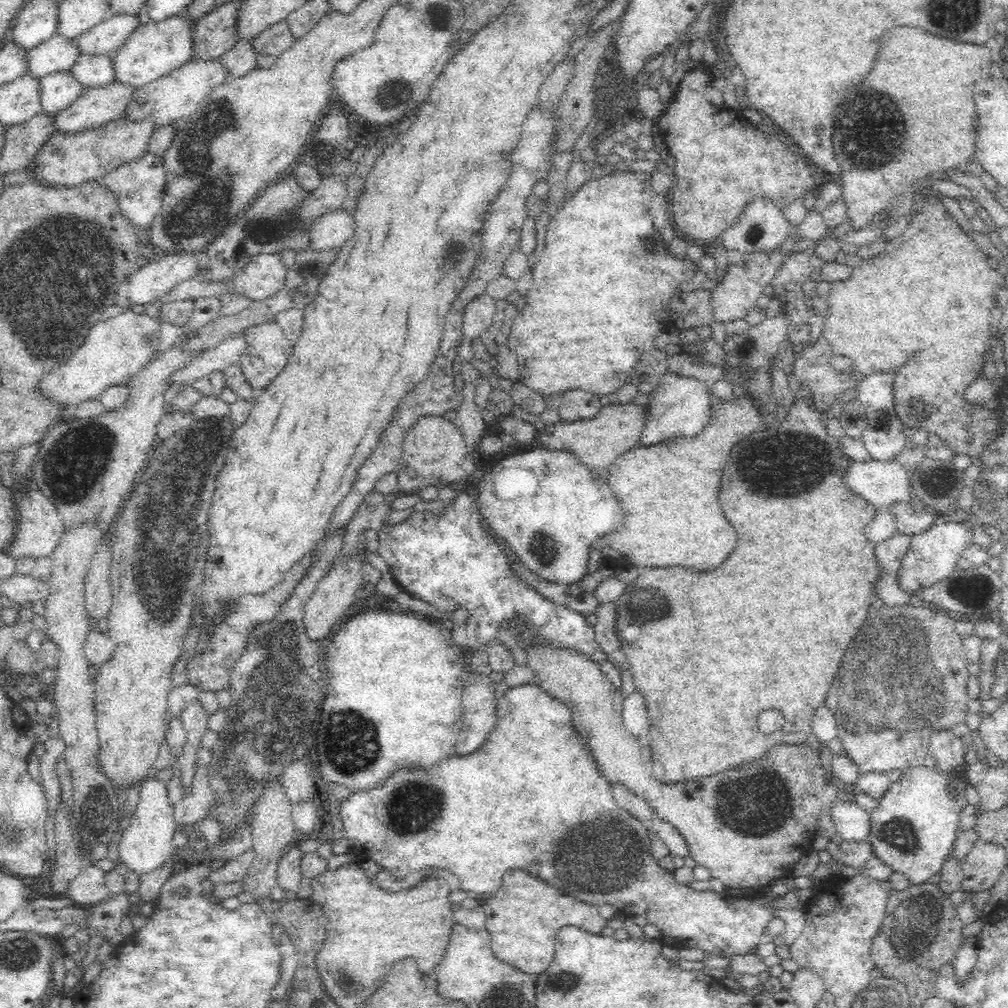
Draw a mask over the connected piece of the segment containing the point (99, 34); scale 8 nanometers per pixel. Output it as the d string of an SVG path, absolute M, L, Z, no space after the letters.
M111 13L78 37L81 52L111 52L128 40L141 25L138 13Z

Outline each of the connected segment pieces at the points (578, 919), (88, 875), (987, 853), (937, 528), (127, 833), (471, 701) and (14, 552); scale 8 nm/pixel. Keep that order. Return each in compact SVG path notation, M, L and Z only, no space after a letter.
M509 871L500 890L486 895L481 903L486 913L485 928L492 935L491 949L495 957L528 976L538 977L548 970L555 953L554 941L561 928L576 926L598 935L606 928L607 920L602 918L596 906L562 895L555 888L540 884L540 880L524 876L524 872Z
M88 862L84 863L65 896L84 905L101 903L109 899L106 876L107 872L102 868Z
M976 839L962 868L961 891L984 892L996 884L1006 866L1005 846L996 841Z
M950 519L944 524L933 524L932 528L911 535L911 544L897 568L895 583L906 596L918 596L922 590L932 588L952 576L958 567L962 551L972 543L969 524Z
M154 769L139 783L136 812L130 817L128 826L123 830L118 842L119 858L130 870L144 874L157 866L170 854L176 825L175 807L170 802L166 781L162 780Z
M479 670L467 671L465 680L462 694L463 727L460 740L456 744L458 756L468 756L480 750L498 720L498 696L494 691L496 683L488 674Z
M30 490L24 500L20 500L22 506L19 504L20 518L18 519L18 530L16 530L15 540L12 542L10 548L6 551L7 554L14 556L14 558L28 557L37 559L38 557L48 557L52 554L53 548L62 534L61 530L64 528L62 515L58 512L56 503L52 502L40 490Z

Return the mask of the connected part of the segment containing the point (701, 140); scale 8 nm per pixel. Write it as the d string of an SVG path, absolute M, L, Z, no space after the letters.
M701 62L687 70L679 87L657 116L659 136L664 138L668 154L674 158L671 221L679 234L705 249L712 241L717 242L719 232L730 224L734 214L746 204L748 198L768 195L776 205L782 207L797 196L805 195L809 189L813 189L814 184L806 158L799 157L798 154L794 156L792 148L780 138L774 128L771 127L768 132L758 130L758 126L749 122L737 108L716 106L706 100L705 89L710 88L715 80L712 67Z

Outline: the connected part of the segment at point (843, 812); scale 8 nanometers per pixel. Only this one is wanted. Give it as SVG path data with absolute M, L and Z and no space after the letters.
M837 802L830 815L836 827L837 840L850 844L862 844L869 840L871 818L856 802Z

